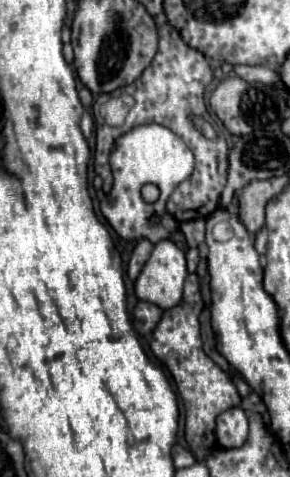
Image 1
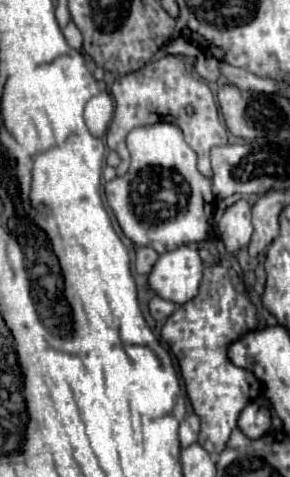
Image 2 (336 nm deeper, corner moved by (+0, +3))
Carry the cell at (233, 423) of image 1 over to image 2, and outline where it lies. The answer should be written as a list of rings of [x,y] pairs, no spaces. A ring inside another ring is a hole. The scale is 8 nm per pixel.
[[[252,402],[250,406],[246,406],[242,410],[240,420],[238,420],[238,428],[248,438],[260,438],[270,430],[270,420],[272,420],[272,410]]]

